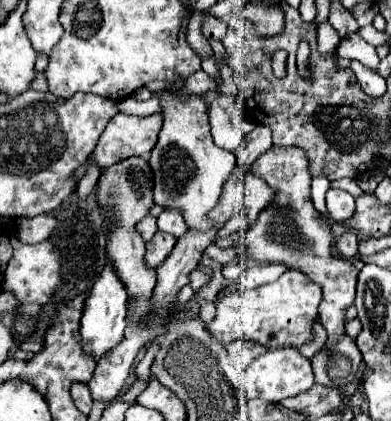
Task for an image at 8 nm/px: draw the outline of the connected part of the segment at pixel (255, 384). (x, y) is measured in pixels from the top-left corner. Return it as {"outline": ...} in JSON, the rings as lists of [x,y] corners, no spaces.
{"outline":[[[267,348],[267,352],[253,360],[253,364],[245,370],[241,380],[247,398],[261,398],[267,402],[281,402],[283,398],[297,396],[301,392],[307,392],[313,382],[313,370],[311,362],[301,356],[297,348]]]}

